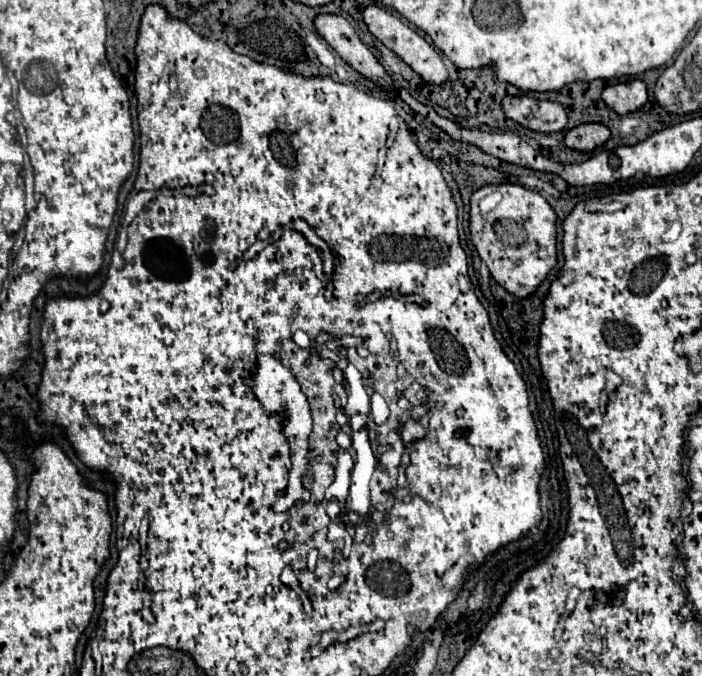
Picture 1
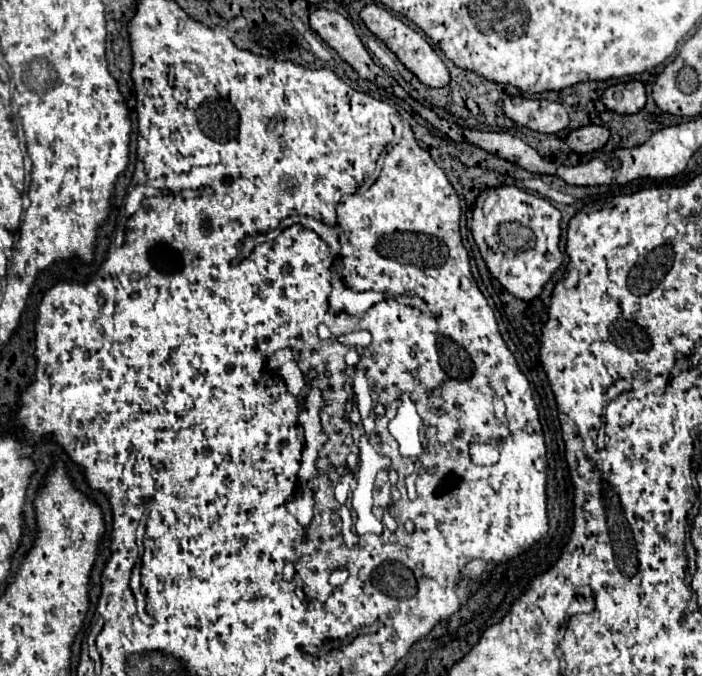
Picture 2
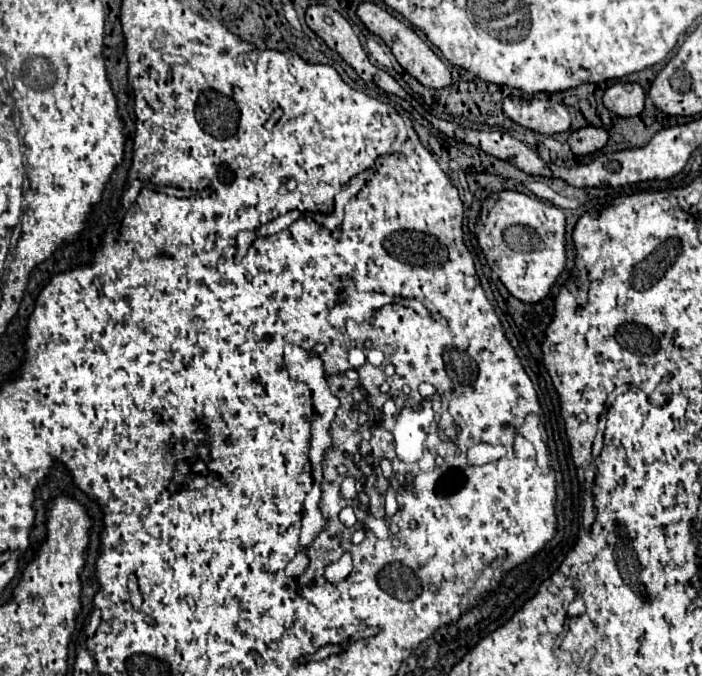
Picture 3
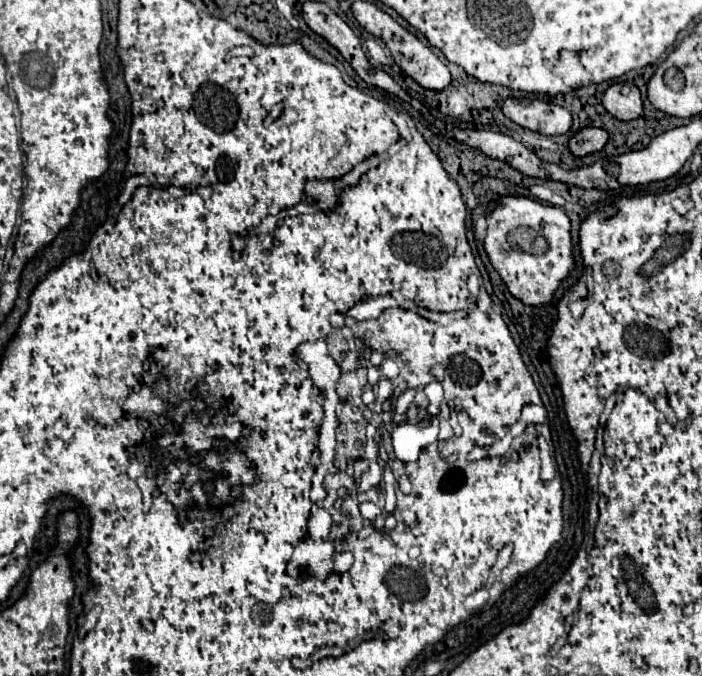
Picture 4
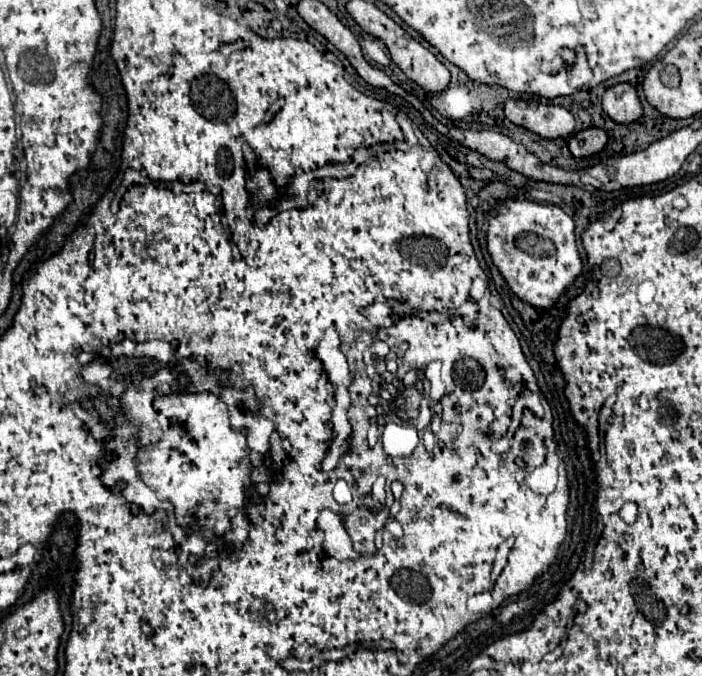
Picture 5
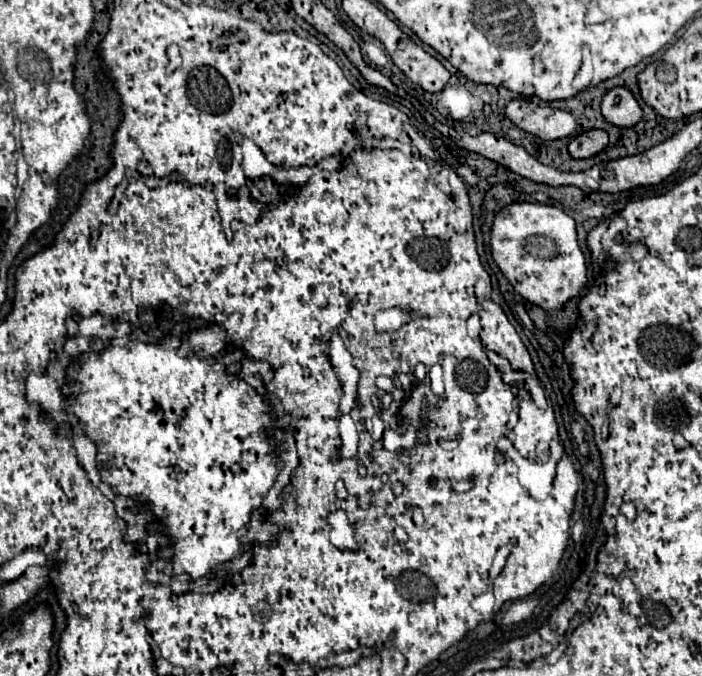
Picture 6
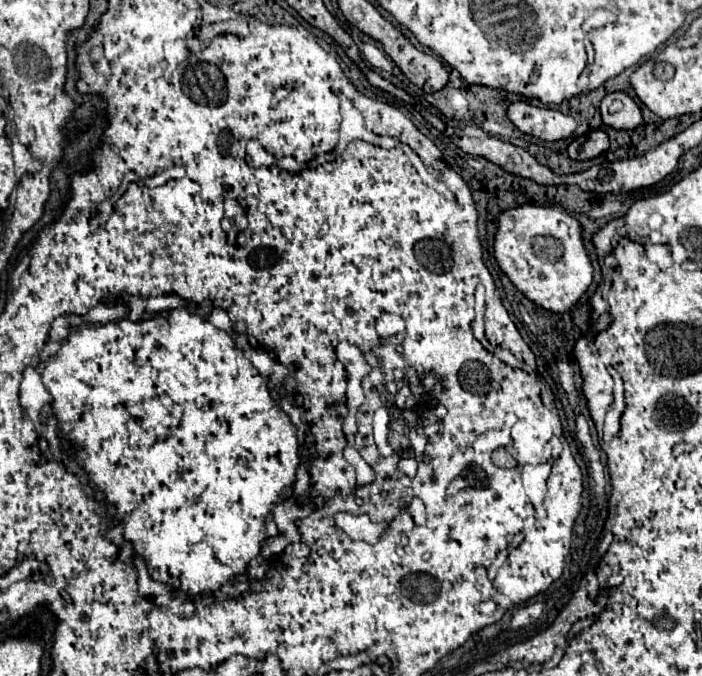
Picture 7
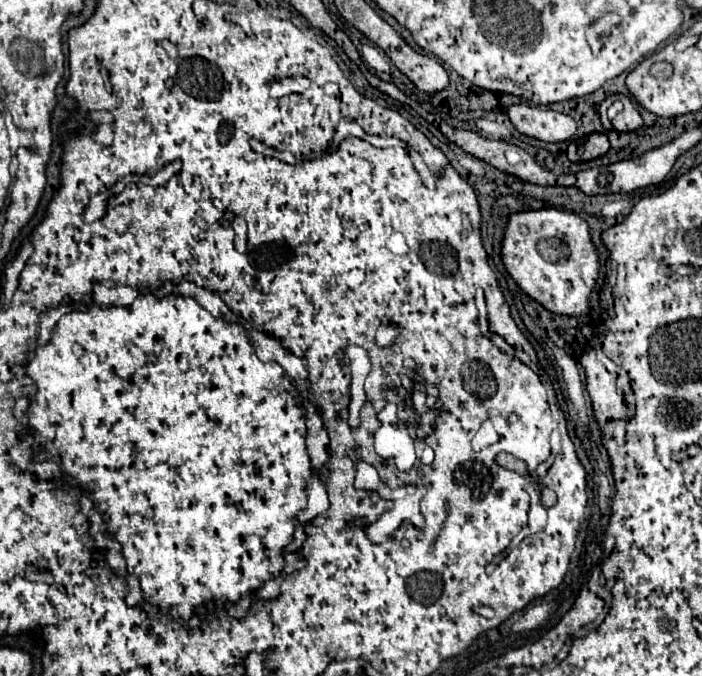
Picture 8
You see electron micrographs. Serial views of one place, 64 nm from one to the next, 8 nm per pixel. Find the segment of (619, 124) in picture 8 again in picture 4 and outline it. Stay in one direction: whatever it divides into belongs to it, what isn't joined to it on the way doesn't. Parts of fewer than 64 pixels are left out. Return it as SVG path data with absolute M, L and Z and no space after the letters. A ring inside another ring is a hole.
M612 84L602 104L618 120L634 120L642 114L642 94L636 84Z

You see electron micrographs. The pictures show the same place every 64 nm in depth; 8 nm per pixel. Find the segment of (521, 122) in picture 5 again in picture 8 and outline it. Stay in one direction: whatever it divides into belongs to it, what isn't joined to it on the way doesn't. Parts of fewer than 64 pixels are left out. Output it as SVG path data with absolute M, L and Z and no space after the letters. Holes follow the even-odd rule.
M514 104L508 110L508 118L520 134L544 142L562 142L572 138L572 134L576 132L576 122L570 116L538 106Z

